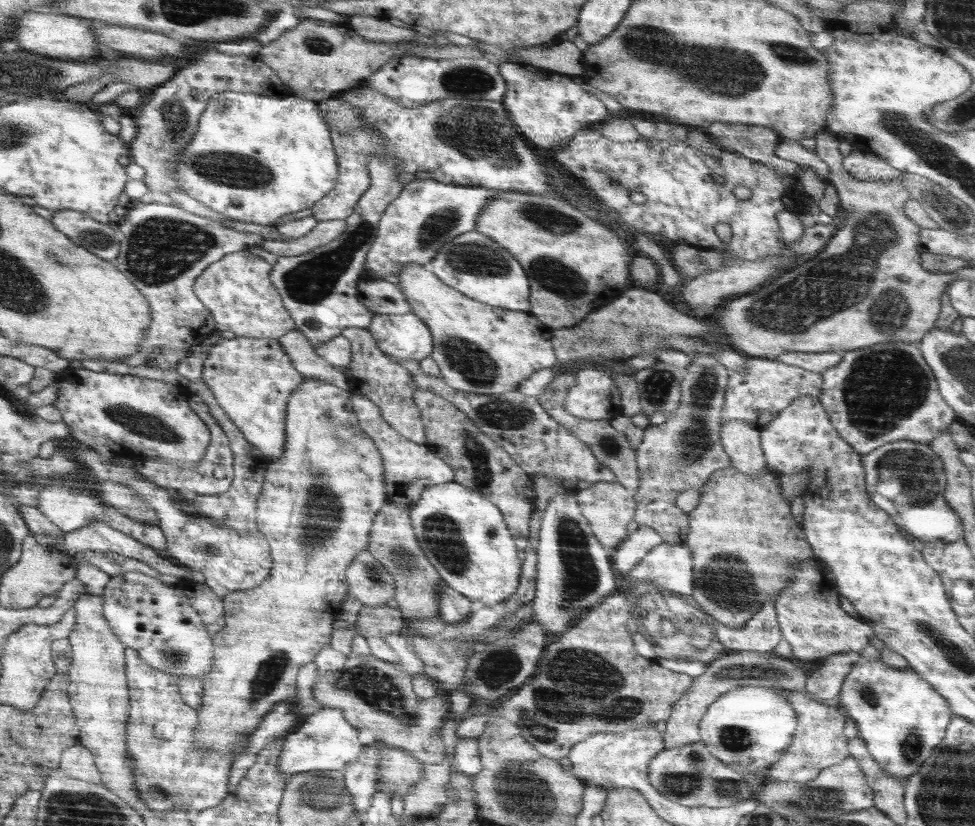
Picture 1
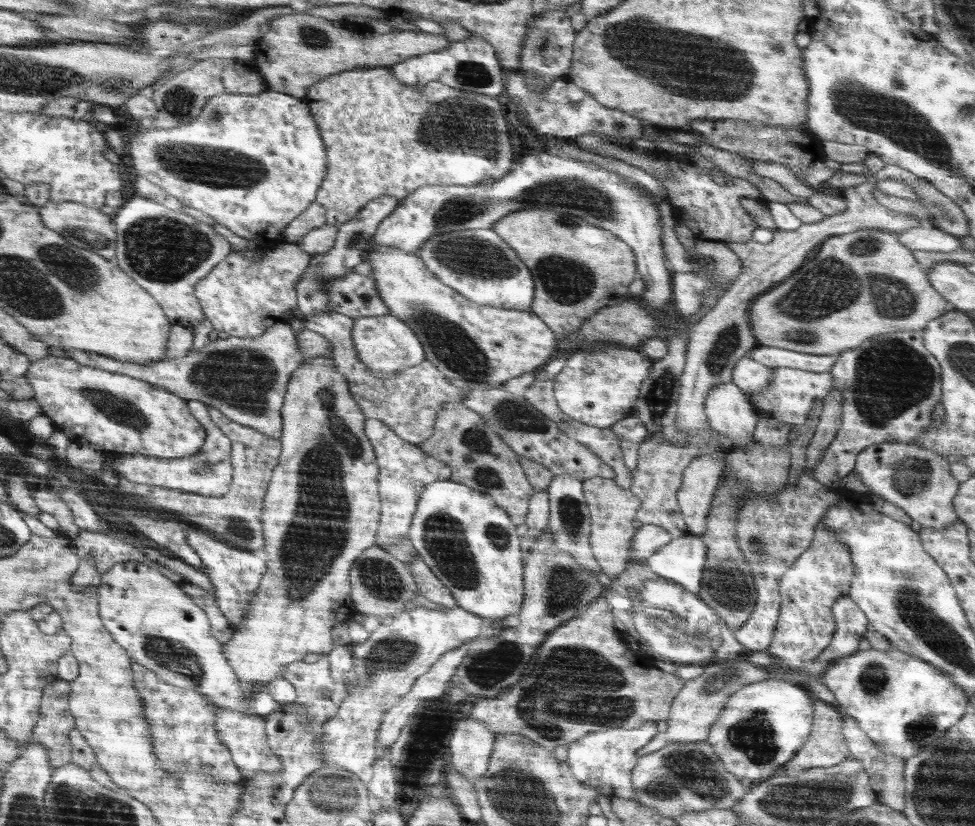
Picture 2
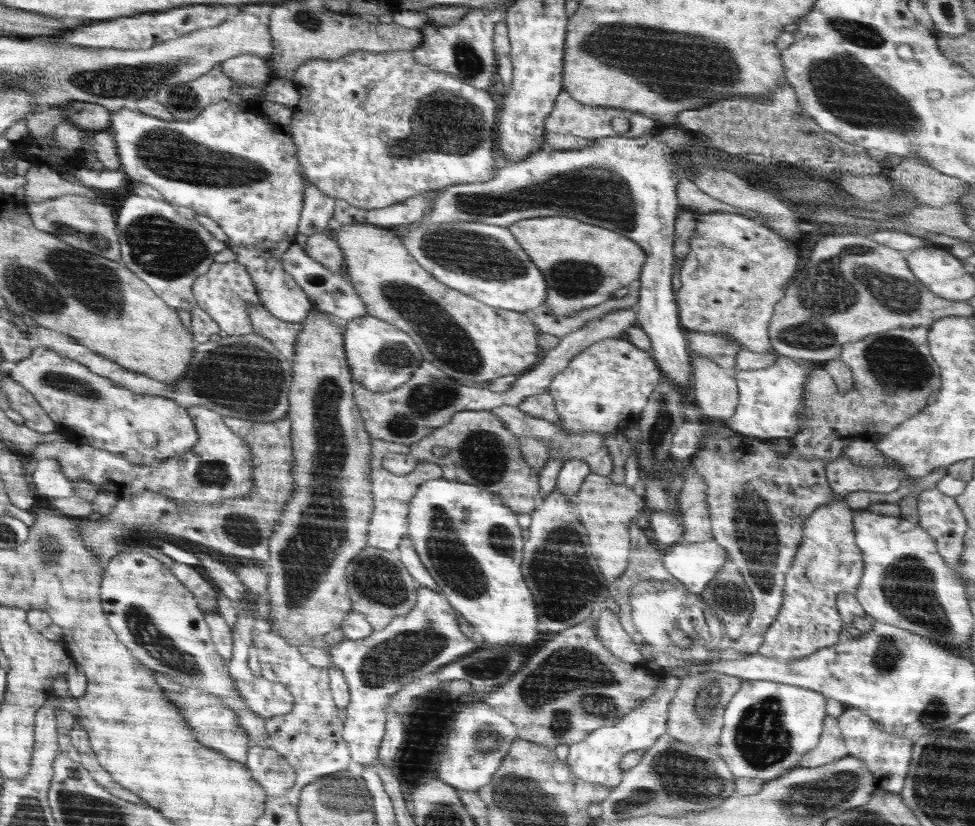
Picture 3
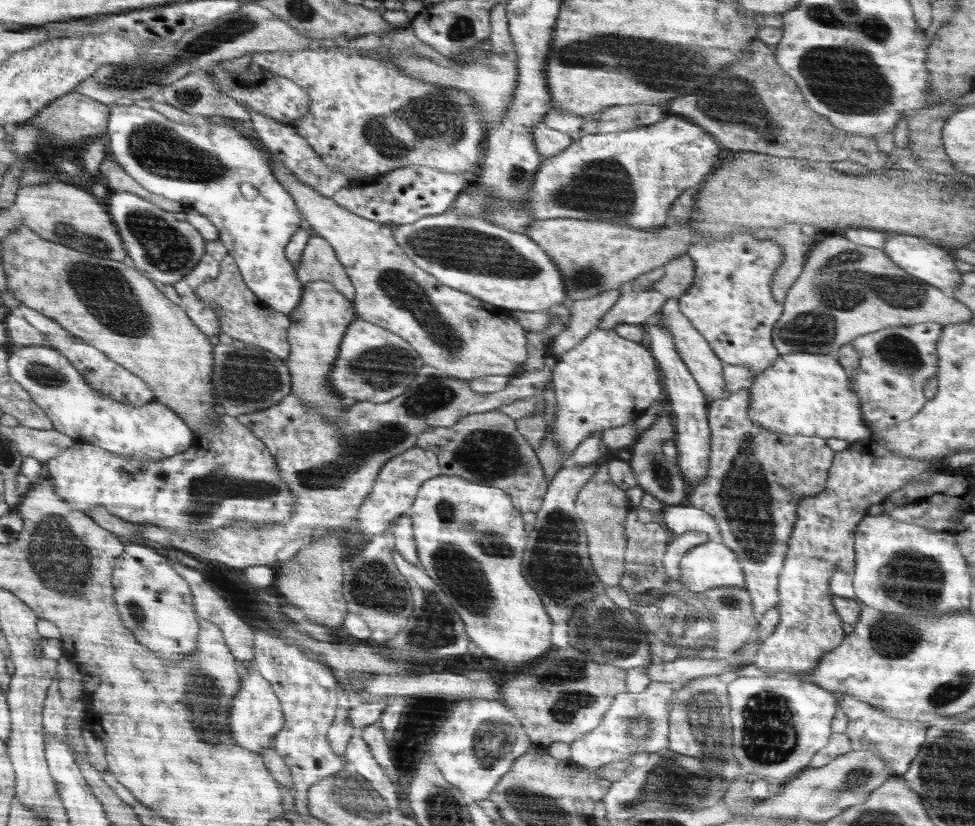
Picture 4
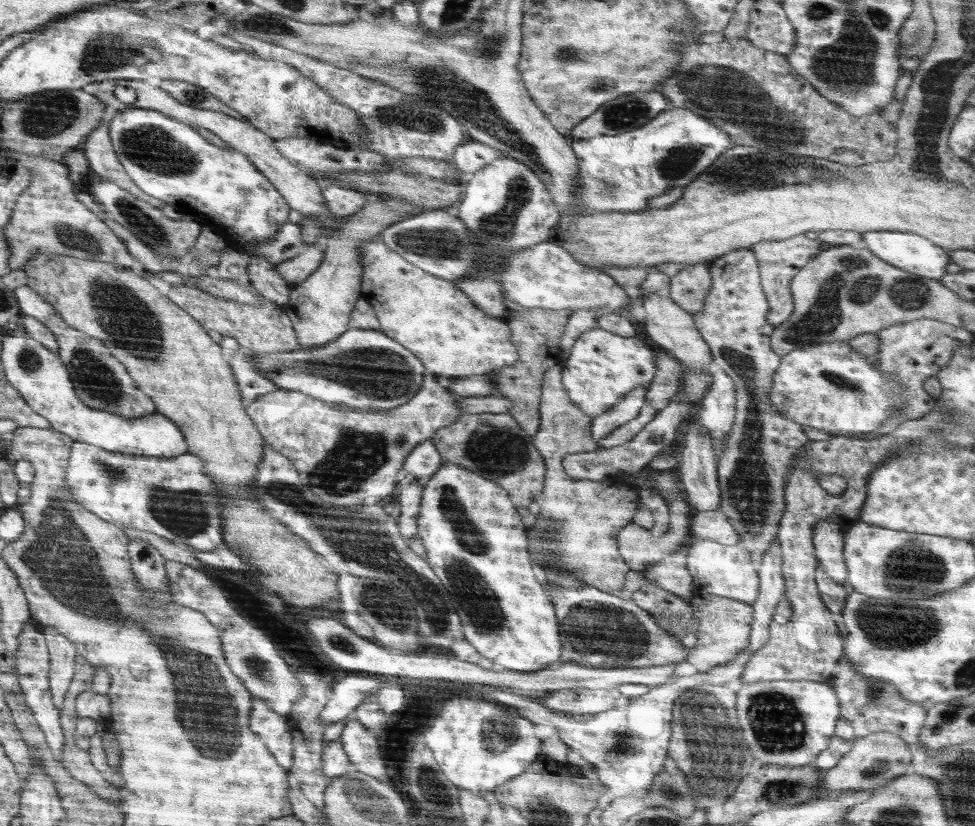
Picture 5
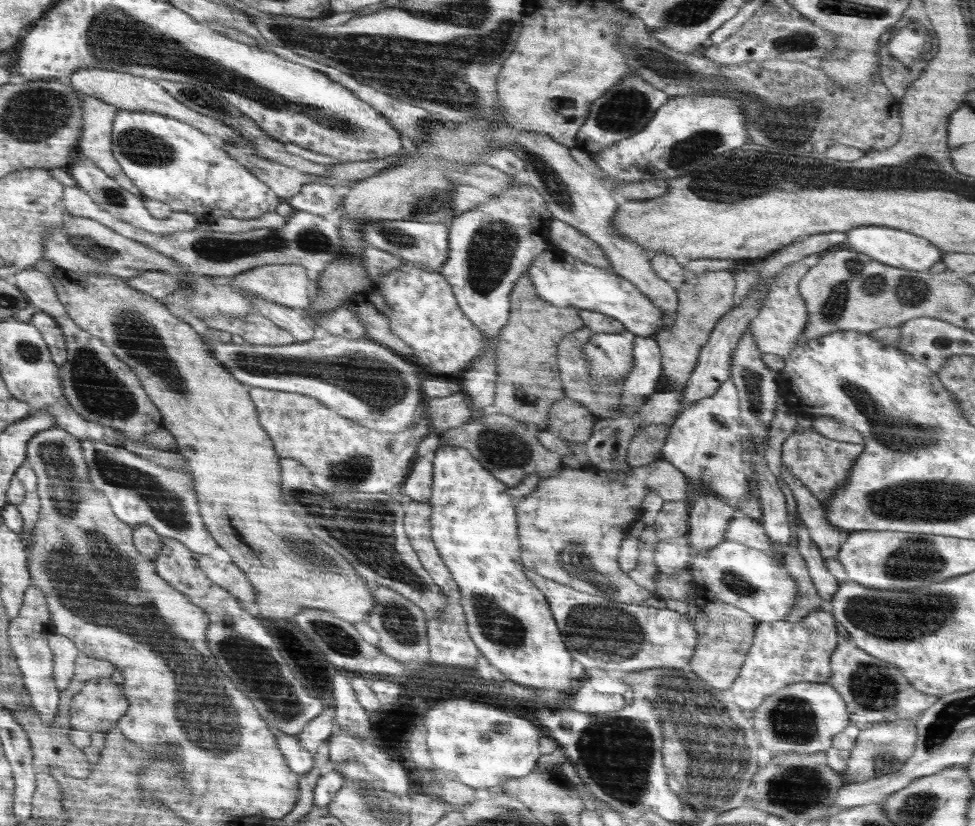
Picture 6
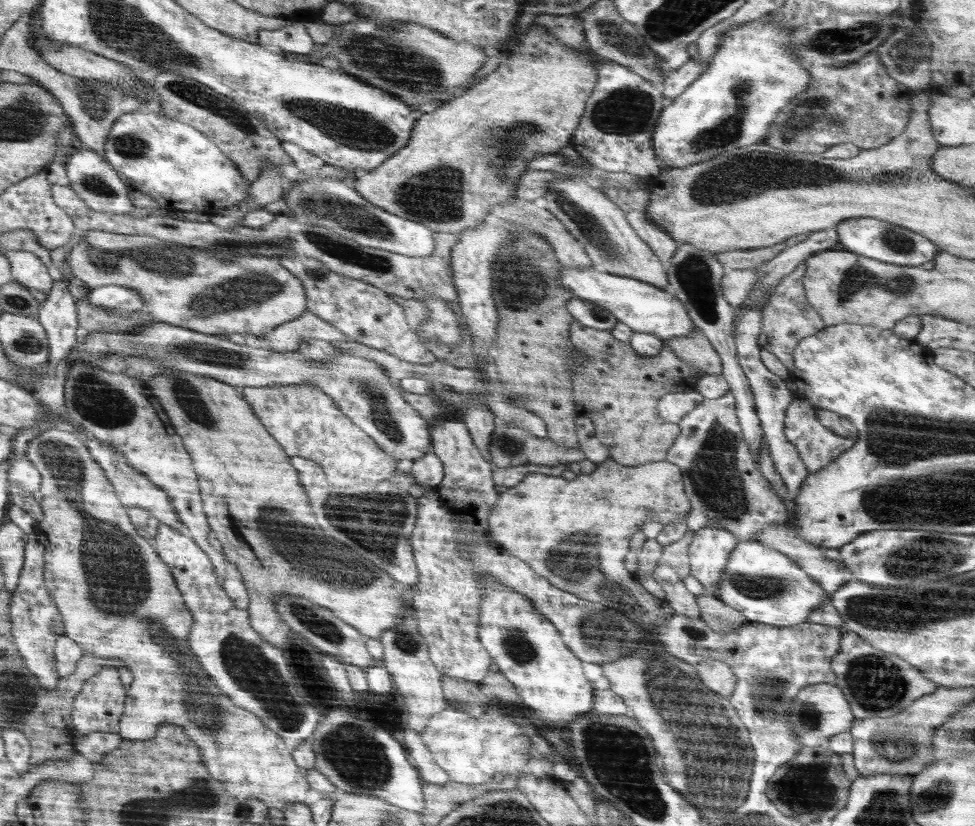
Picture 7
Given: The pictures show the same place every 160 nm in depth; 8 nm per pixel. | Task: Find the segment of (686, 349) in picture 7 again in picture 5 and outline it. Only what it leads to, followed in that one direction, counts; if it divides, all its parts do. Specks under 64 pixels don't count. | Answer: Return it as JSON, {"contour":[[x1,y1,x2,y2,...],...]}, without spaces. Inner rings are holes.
{"contour":[[707,263,687,264,676,276,671,276,669,298,691,315,704,308,704,299,712,289,712,277],[662,349,656,354,656,372,646,391,645,404,655,408,655,414,667,407,668,401,679,391,683,364]]}

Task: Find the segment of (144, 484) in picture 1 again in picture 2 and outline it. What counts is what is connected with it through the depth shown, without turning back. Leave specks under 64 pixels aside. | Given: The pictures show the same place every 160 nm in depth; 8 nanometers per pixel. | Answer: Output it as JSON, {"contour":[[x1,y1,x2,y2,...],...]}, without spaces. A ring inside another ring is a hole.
{"contour":[[198,528,184,529,188,544,197,552,201,561,205,564,202,572,210,579,215,588,217,604,223,611,224,616,231,621,232,627,241,625,247,613,251,600,255,597,260,586,263,573,267,571,266,554,264,550,242,550,234,548,225,542,217,539,212,532]]}

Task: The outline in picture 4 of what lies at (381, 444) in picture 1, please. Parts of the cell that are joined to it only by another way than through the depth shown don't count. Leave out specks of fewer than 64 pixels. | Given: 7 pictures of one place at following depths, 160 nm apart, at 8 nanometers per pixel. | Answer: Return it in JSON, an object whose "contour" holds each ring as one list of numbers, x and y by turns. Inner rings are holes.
{"contour":[[418,446,389,460,380,469,373,484,372,494,362,501,362,508,358,510,360,512,357,516,360,520,360,530,366,538,366,542,371,542,375,536,384,536,384,530,391,524,395,524,396,518,399,519,400,515,409,512,408,509,412,507,421,484,440,474,441,470,436,454]]}

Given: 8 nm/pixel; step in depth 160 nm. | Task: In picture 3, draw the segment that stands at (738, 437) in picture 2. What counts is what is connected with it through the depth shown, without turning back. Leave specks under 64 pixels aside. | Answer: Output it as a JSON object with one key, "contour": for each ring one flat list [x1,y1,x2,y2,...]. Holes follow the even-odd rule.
{"contour":[[689,352,694,367,695,402,702,414,711,420,730,419,739,403,739,390,734,374,718,368,712,360,704,360]]}

